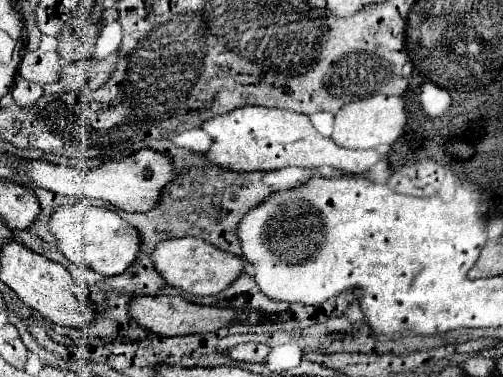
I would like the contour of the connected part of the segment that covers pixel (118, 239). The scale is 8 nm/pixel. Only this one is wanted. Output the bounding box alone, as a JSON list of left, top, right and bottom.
[49,201,141,277]

